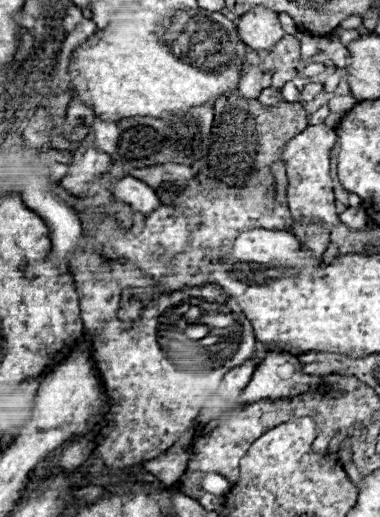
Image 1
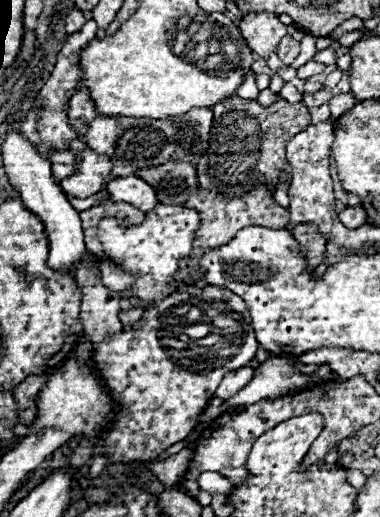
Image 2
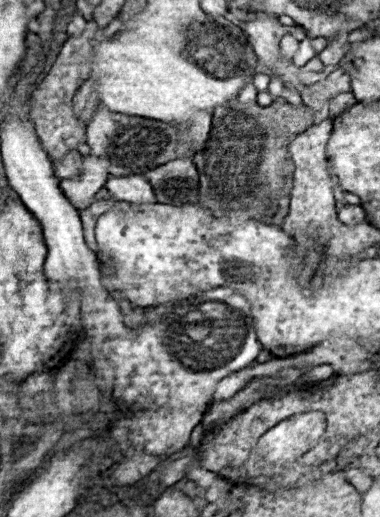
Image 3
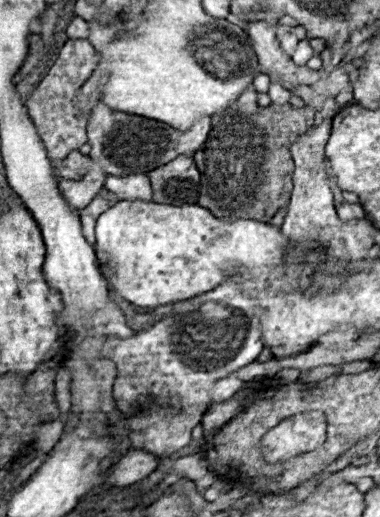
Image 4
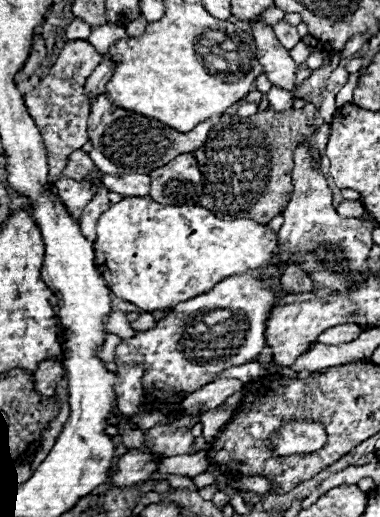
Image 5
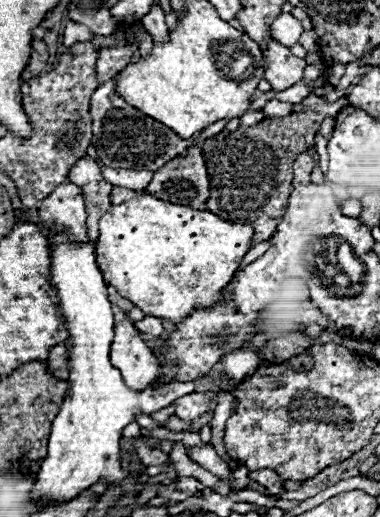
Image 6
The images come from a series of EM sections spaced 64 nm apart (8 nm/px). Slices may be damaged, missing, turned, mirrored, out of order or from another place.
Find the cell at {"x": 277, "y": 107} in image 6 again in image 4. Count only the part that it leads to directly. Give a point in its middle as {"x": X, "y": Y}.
{"x": 281, "y": 96}

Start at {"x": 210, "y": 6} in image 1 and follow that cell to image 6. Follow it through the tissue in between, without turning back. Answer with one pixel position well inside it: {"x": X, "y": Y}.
{"x": 229, "y": 4}

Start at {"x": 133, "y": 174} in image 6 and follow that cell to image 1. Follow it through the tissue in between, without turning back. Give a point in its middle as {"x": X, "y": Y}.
{"x": 141, "y": 199}

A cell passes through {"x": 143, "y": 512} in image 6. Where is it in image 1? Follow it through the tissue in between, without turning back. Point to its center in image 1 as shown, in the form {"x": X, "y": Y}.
{"x": 189, "y": 511}

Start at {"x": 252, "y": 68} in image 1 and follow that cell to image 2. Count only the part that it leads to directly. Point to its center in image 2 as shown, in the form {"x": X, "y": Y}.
{"x": 248, "y": 91}

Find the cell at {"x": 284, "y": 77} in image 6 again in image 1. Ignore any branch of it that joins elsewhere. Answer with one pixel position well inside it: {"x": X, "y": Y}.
{"x": 261, "y": 29}

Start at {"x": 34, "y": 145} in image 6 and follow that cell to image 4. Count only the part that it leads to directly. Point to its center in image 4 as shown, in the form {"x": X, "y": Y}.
{"x": 54, "y": 106}

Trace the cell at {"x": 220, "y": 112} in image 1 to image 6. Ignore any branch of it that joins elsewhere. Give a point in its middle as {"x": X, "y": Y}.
{"x": 251, "y": 171}

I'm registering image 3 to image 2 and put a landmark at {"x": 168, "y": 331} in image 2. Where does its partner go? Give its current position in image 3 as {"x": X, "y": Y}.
{"x": 168, "y": 331}

